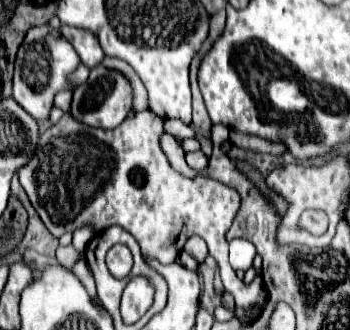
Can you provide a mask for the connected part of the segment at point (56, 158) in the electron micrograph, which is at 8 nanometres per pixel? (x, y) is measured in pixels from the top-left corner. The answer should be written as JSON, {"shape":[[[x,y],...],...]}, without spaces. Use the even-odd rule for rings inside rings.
{"shape":[[[149,110],[135,112],[133,116],[125,118],[121,126],[113,130],[91,128],[73,120],[69,114],[63,114],[63,118],[57,124],[49,126],[41,134],[31,160],[21,168],[21,172],[17,172],[19,182],[25,188],[39,218],[55,238],[59,238],[63,232],[75,232],[81,226],[91,226],[95,232],[101,232],[107,226],[119,224],[139,242],[143,256],[147,260],[157,260],[161,264],[167,264],[167,262],[173,262],[173,256],[179,254],[179,250],[183,248],[183,242],[191,234],[199,234],[207,242],[209,254],[219,264],[223,286],[227,292],[233,294],[235,304],[241,308],[249,308],[249,306],[263,308],[267,294],[265,294],[261,276],[257,276],[251,282],[251,286],[245,286],[235,276],[228,260],[228,242],[225,232],[229,230],[241,204],[237,190],[223,186],[221,182],[211,180],[207,176],[185,178],[179,172],[175,172],[161,150],[161,144],[159,144],[161,134],[163,134],[163,118],[155,116]]]}

